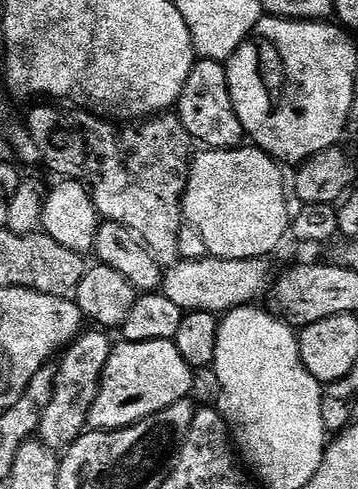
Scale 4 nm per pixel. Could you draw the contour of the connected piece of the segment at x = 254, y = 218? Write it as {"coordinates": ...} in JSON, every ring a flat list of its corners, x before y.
{"coordinates":[[256,146,211,148,194,155,189,166,189,181,185,187,183,216,191,226,195,226,195,230,199,230,199,234,203,234,209,255,240,260,265,258,280,246,284,236,290,235,291,208,289,212,289,200,285,197,287,180,281,177,281,171,282,165]]}

